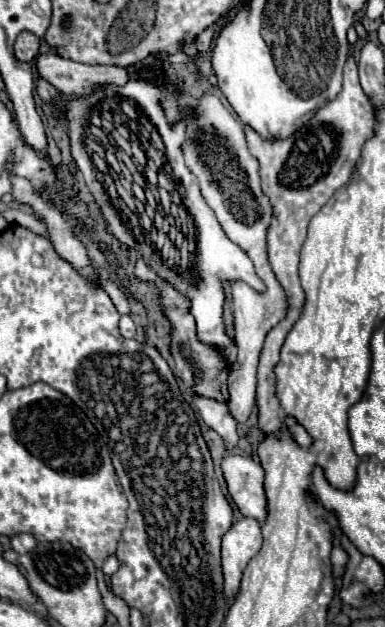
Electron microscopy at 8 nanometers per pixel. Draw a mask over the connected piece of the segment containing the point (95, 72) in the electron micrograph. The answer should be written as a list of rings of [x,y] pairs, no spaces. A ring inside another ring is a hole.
[[[41,54],[37,58],[37,72],[67,96],[89,96],[105,84],[121,86],[129,80],[129,72],[125,68],[89,66],[65,60],[57,54]]]

